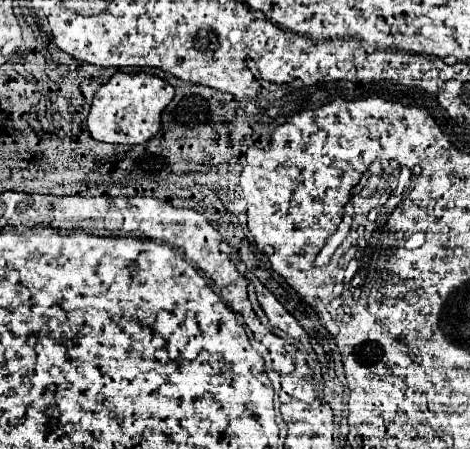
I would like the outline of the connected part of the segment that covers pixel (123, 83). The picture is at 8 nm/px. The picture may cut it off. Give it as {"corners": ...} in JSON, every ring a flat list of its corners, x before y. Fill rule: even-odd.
{"corners":[[144,72,136,73,136,75,114,73,114,77,110,77,110,81,106,85,102,85,94,95,94,101,92,101,92,107,88,113,88,131,96,141,104,141,104,143,124,143,124,145,146,143,150,137,154,137,158,133,160,115,162,115,164,107,172,101,172,97,174,97,174,87,156,75]]}

